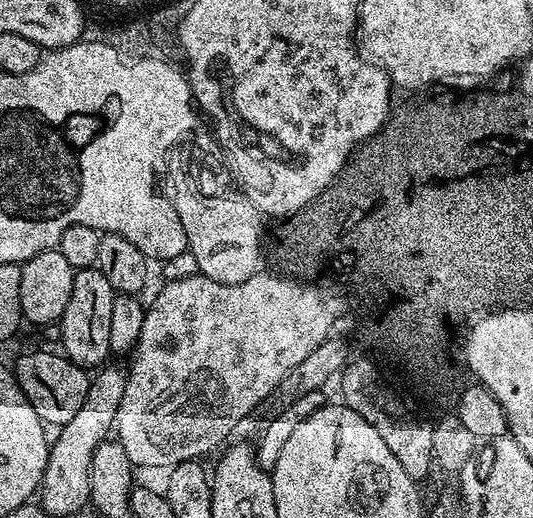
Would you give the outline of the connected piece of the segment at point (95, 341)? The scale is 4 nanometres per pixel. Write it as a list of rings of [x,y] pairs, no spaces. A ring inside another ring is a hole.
[[[98,267],[75,270],[74,287],[70,291],[70,303],[66,303],[66,311],[60,316],[58,322],[61,345],[59,348],[63,356],[73,361],[75,365],[100,367],[109,360],[107,357],[110,357],[112,353],[110,315],[116,294],[116,290],[110,287],[110,279],[106,279],[106,275]]]

